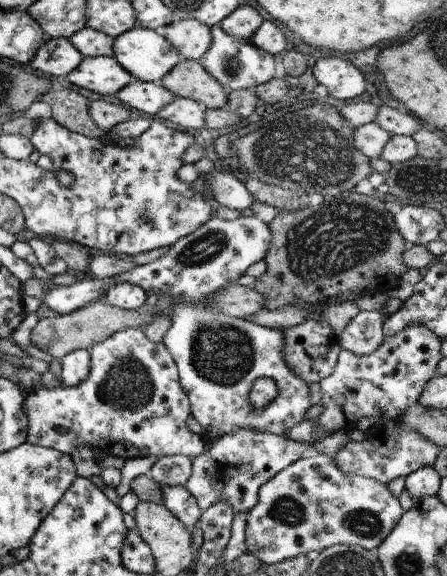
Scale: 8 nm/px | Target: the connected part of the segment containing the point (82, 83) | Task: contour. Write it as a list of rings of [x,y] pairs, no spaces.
[[[108,56],[86,57],[78,68],[68,75],[68,80],[78,88],[102,96],[116,95],[118,92],[134,84],[137,79],[117,62]]]

